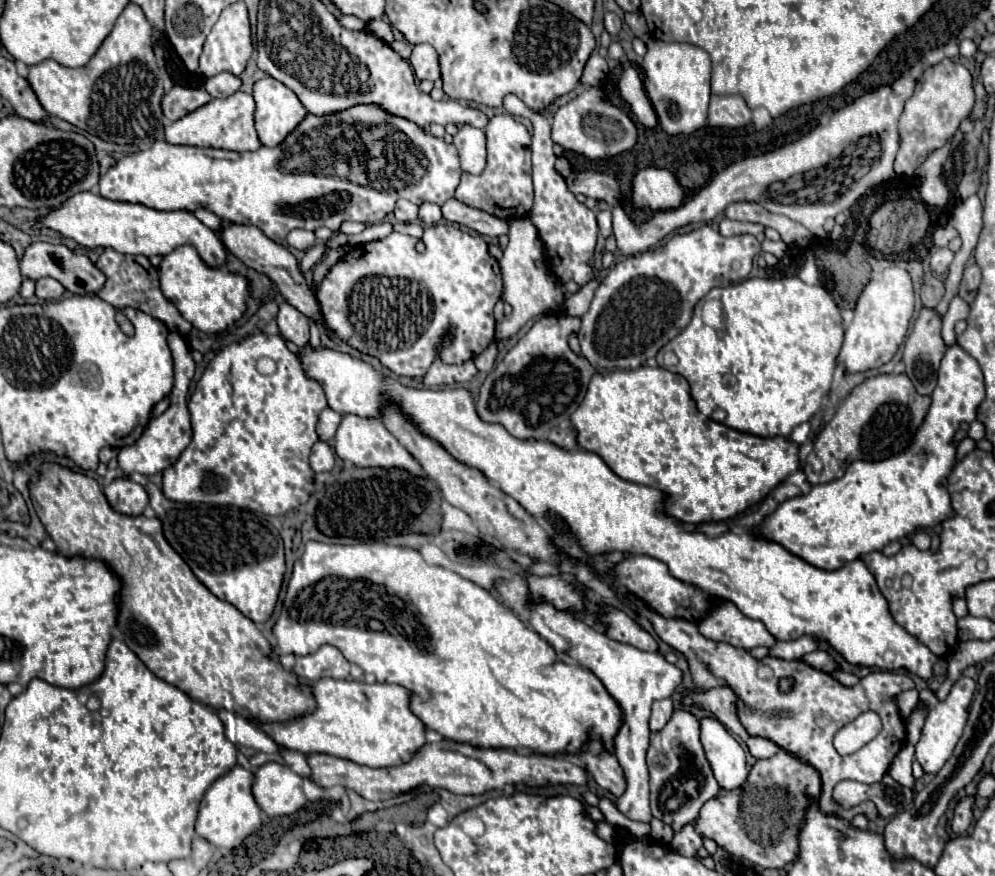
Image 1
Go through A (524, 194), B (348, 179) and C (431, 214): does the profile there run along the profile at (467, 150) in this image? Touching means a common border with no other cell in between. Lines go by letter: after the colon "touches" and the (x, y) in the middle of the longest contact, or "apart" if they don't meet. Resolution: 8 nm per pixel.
A: touches (486, 157)
B: touches (458, 157)
C: apart

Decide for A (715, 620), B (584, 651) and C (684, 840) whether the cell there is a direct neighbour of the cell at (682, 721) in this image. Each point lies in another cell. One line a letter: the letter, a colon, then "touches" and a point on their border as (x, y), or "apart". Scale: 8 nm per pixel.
A: apart
B: touches (648, 776)
C: touches (684, 825)

